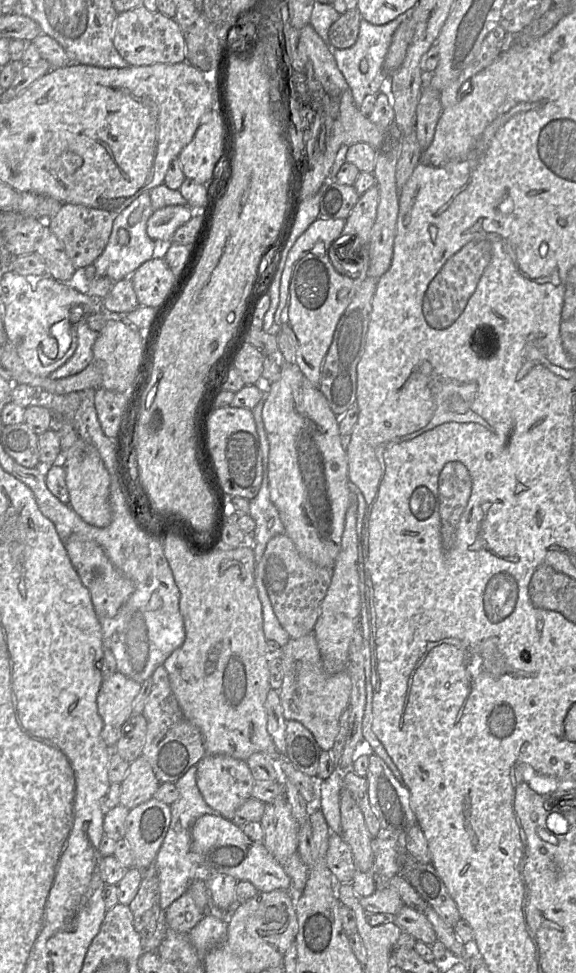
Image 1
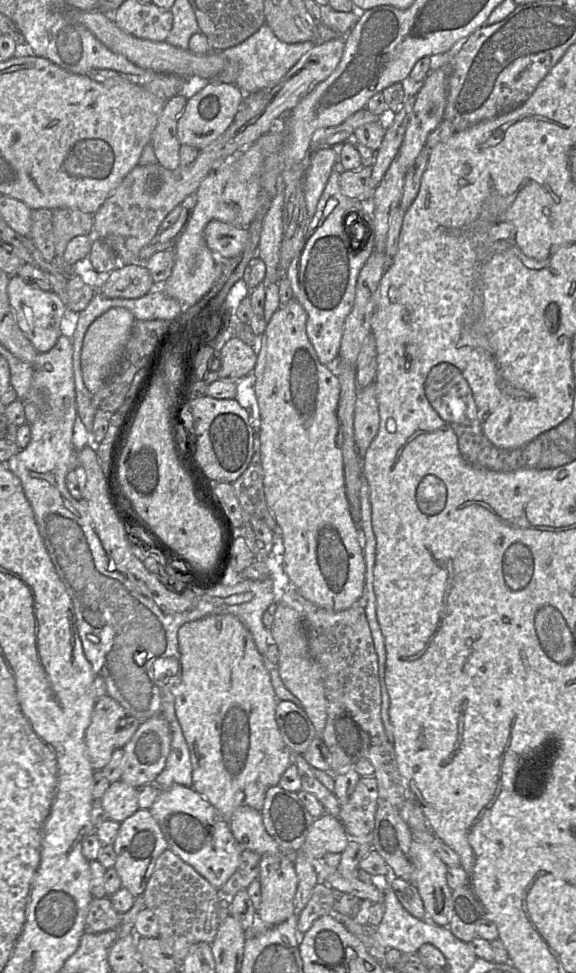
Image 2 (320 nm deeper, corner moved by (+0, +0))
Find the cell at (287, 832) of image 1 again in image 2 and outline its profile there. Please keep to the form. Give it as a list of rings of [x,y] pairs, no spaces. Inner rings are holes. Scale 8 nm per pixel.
[[[293,853],[262,855],[259,864],[261,903],[256,917],[263,927],[284,922],[294,914],[297,890]]]

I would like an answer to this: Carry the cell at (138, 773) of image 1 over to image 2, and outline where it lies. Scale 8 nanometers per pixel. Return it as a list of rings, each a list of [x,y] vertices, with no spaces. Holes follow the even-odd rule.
[[[122,780],[115,781],[102,796],[101,804],[108,819],[121,823],[139,809],[137,789]]]

